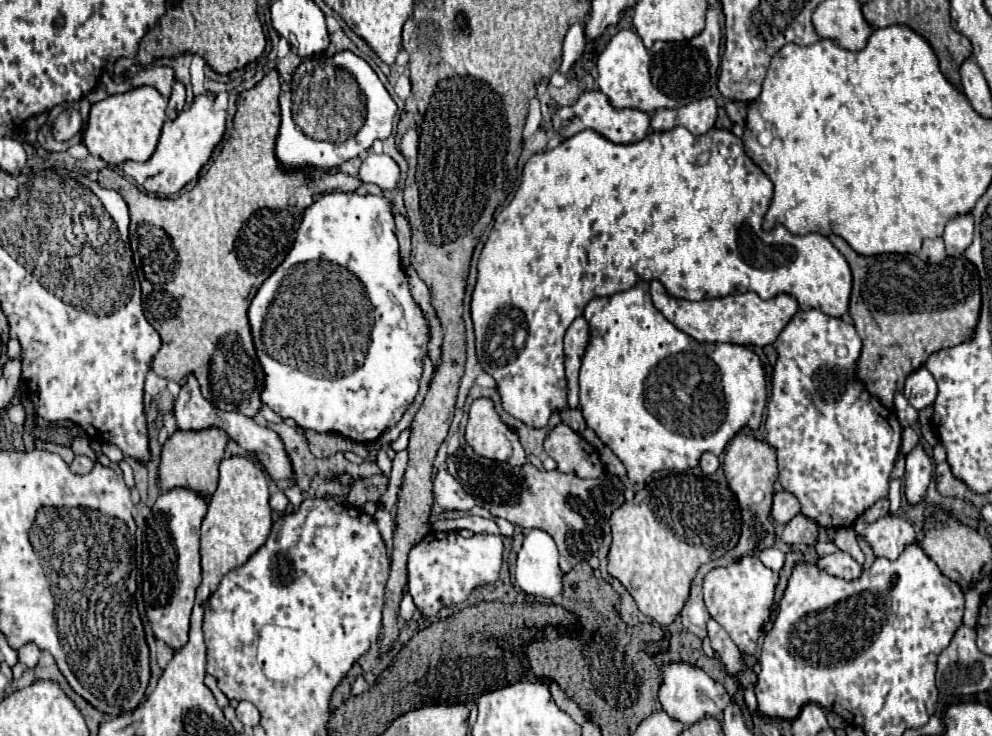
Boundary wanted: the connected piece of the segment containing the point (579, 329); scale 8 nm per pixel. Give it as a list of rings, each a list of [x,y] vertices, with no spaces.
[[[577,317],[565,333],[565,373],[569,383],[569,405],[579,407],[579,365],[589,341],[589,325],[583,317]]]

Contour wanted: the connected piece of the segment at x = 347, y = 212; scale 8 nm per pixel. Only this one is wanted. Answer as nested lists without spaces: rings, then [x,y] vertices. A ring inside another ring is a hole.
[[[355,191],[351,193],[327,193],[305,213],[299,231],[297,241],[293,243],[293,249],[289,251],[289,257],[281,263],[281,269],[275,269],[275,273],[259,287],[257,295],[251,301],[249,307],[249,321],[253,331],[253,341],[257,349],[257,357],[265,369],[265,391],[261,395],[263,403],[269,405],[275,413],[281,417],[289,417],[295,423],[303,425],[305,429],[313,429],[319,433],[339,433],[349,437],[357,443],[369,443],[381,437],[387,429],[391,429],[401,415],[407,411],[407,407],[413,403],[413,397],[419,389],[419,379],[423,373],[423,357],[427,355],[427,343],[429,343],[429,325],[425,319],[425,313],[415,303],[409,291],[407,275],[401,265],[399,257],[399,245],[395,237],[395,221],[389,209],[389,201],[385,197],[377,195],[359,195]]]

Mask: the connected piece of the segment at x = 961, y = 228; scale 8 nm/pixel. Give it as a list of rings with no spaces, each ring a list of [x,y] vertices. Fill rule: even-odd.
[[[969,213],[953,217],[945,227],[943,241],[949,257],[961,257],[973,241],[973,217]]]

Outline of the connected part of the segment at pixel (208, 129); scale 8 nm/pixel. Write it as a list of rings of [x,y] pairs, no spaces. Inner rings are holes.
[[[211,93],[197,95],[193,105],[189,109],[181,111],[177,115],[177,119],[165,121],[155,153],[143,163],[125,161],[123,173],[133,177],[135,183],[139,183],[149,193],[157,193],[159,197],[171,197],[177,191],[181,191],[187,183],[191,183],[199,175],[203,165],[211,159],[213,149],[219,145],[219,141],[225,135],[227,111],[223,111],[223,109],[215,111],[213,103],[215,103],[215,97]]]

